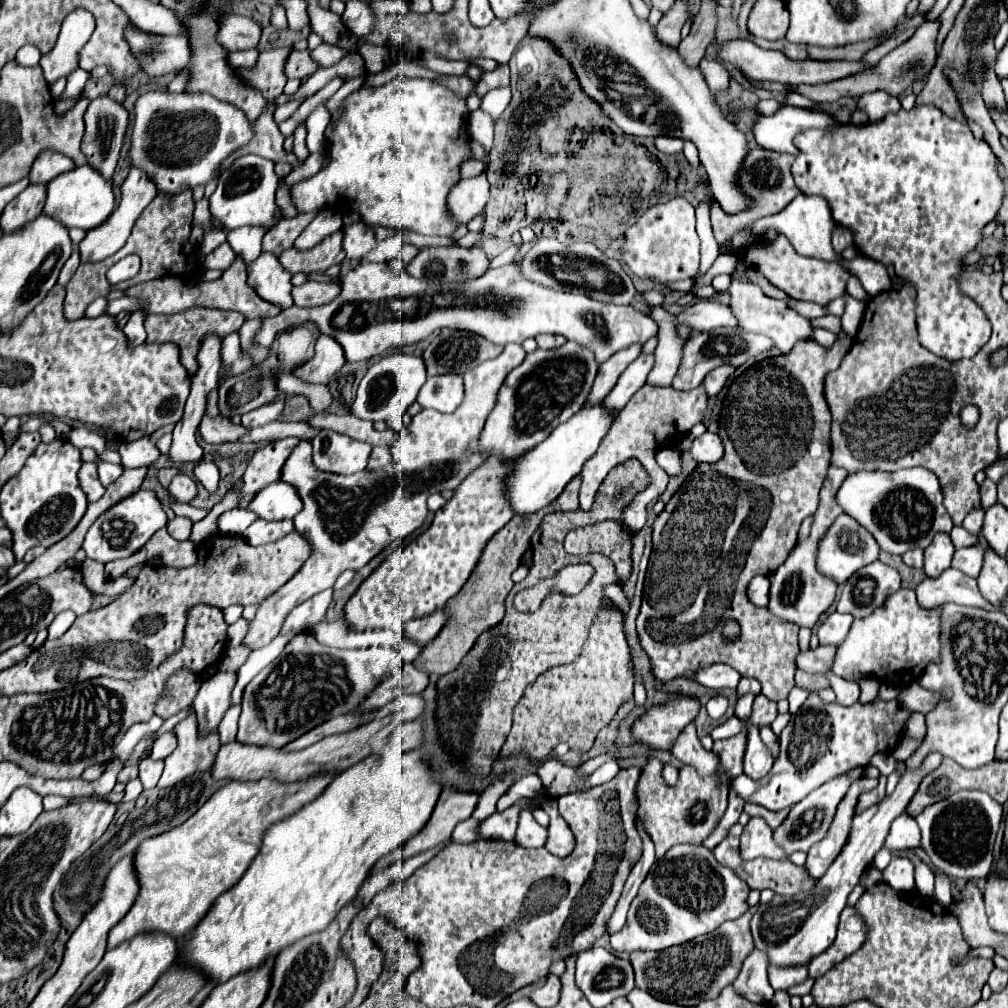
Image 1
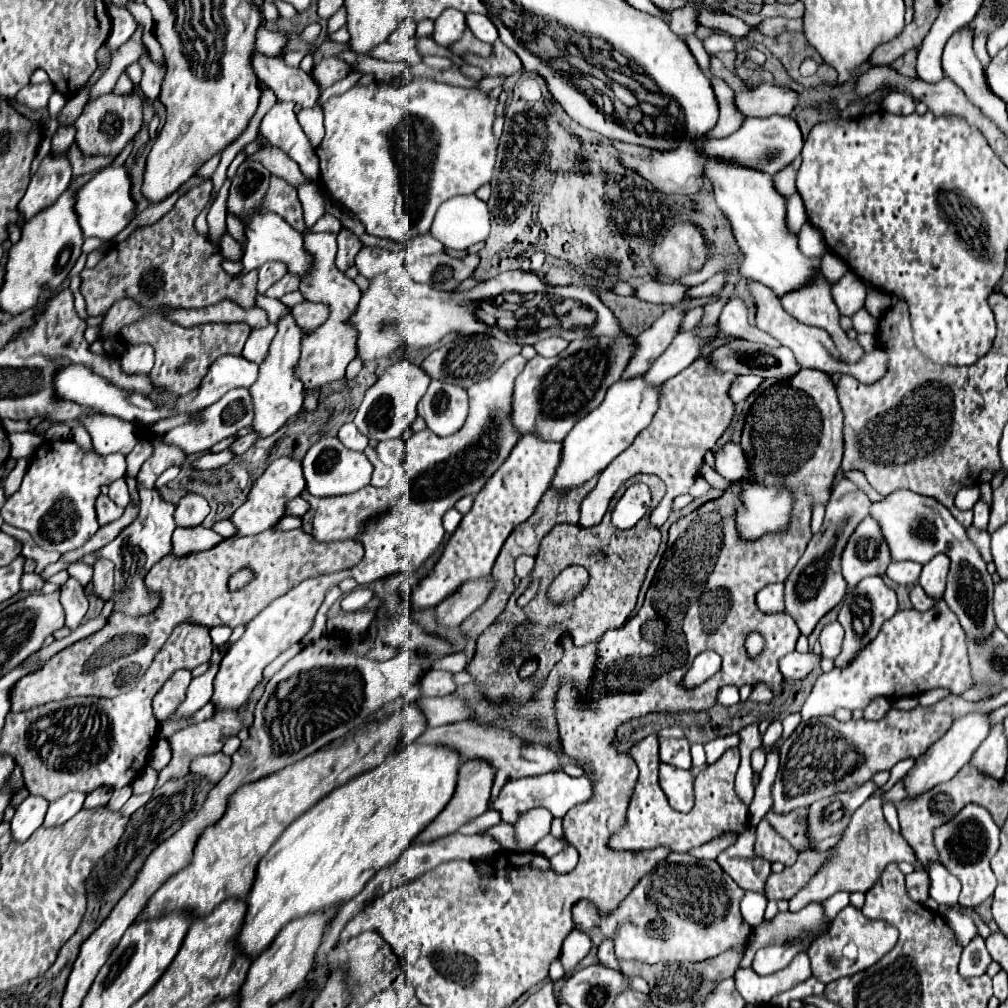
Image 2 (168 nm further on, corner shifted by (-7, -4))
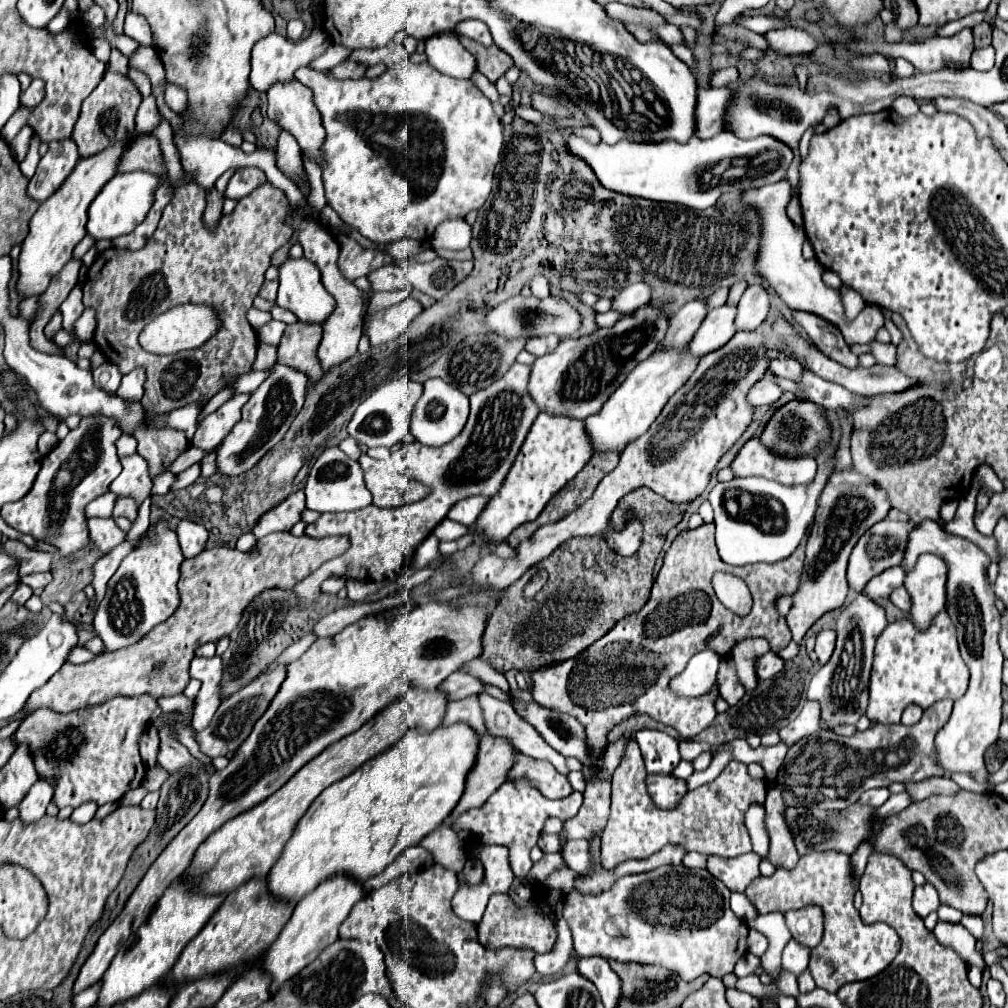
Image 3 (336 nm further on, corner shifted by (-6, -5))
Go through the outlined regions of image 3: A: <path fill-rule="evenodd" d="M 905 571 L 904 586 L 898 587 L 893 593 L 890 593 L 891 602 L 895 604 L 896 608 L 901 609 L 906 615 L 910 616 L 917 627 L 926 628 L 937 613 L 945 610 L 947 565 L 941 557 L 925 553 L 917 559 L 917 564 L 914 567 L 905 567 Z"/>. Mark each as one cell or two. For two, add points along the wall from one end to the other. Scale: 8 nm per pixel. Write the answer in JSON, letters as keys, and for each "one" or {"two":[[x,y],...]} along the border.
{"A":{"two":[[904,585],[911,600],[908,614]]}}

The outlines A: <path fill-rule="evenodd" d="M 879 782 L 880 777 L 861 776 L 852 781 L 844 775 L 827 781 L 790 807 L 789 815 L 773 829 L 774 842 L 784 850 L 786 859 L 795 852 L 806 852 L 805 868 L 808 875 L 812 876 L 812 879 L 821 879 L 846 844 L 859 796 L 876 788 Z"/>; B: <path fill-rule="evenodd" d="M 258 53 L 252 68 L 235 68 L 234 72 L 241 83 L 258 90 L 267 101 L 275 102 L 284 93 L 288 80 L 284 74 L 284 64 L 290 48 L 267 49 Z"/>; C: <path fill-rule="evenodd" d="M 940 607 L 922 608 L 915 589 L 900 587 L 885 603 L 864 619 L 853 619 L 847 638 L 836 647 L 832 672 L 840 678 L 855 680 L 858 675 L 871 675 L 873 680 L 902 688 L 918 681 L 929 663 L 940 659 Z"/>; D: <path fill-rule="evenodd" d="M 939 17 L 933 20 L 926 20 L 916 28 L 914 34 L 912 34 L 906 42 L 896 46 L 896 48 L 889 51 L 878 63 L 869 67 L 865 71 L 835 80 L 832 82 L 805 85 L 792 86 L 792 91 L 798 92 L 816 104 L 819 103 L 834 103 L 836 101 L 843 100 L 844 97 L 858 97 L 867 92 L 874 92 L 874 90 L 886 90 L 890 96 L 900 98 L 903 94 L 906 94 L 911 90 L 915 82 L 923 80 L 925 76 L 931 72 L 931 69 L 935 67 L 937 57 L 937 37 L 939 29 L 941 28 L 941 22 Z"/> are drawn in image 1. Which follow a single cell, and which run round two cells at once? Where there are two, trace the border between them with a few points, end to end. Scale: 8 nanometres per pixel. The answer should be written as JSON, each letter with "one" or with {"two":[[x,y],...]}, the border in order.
{"A":{"two":[[852,781],[845,794],[838,801],[825,835],[806,853]]},"B":"one","C":"one","D":"one"}

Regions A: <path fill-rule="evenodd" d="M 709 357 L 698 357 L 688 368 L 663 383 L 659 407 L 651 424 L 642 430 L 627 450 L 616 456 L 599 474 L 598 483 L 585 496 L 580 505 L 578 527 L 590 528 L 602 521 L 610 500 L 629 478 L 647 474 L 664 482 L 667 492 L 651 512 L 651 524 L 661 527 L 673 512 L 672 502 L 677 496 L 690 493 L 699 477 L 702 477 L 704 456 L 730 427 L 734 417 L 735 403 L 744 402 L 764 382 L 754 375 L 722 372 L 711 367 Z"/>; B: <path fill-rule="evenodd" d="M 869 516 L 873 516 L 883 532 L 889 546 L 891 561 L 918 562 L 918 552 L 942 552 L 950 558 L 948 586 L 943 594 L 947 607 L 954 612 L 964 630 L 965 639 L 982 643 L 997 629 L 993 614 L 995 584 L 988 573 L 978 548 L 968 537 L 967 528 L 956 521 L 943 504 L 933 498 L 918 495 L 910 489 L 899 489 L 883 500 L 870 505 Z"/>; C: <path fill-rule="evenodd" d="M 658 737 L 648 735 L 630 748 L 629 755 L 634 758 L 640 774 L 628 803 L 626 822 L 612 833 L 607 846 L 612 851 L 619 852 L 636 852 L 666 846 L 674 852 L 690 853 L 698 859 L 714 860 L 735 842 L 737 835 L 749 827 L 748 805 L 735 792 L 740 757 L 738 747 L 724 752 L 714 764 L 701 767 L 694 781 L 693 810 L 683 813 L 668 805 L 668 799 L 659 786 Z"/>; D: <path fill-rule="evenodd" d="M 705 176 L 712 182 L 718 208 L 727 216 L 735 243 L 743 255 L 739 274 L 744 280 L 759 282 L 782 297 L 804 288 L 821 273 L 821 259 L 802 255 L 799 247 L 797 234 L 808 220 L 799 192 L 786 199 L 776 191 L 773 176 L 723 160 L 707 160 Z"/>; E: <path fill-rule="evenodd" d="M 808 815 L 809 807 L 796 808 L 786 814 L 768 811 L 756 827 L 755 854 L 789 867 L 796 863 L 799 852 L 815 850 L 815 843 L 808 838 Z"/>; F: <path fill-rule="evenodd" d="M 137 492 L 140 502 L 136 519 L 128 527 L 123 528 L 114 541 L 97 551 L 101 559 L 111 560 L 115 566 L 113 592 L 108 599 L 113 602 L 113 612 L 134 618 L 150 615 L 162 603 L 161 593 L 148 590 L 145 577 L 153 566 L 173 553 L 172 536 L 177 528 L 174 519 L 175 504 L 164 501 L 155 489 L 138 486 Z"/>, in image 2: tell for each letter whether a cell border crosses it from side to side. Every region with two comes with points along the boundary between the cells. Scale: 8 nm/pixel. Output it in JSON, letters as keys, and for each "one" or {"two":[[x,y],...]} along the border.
{"A":{"two":[[738,374],[728,391],[729,396],[735,402]]},"B":"one","C":{"two":[[735,836],[730,832],[721,834],[694,847],[688,852]]},"D":{"two":[[787,199],[785,201],[785,225],[796,235]]},"E":{"two":[[765,819],[782,836],[798,853]]},"F":"one"}

